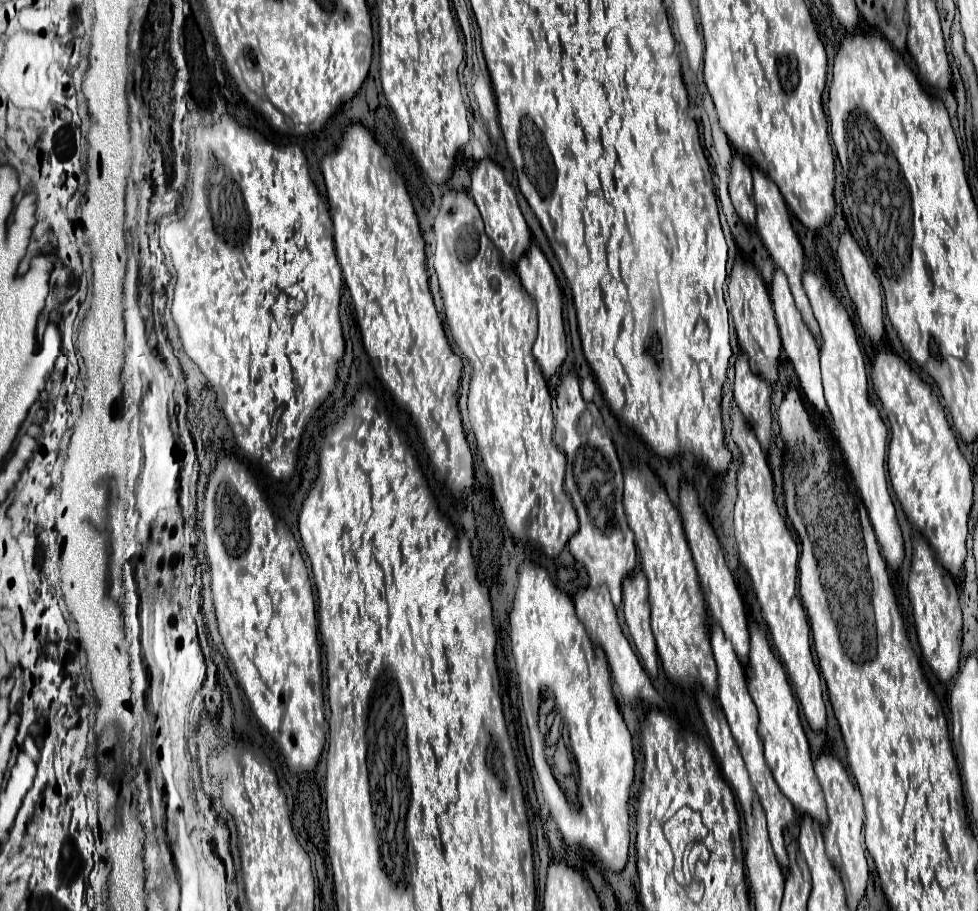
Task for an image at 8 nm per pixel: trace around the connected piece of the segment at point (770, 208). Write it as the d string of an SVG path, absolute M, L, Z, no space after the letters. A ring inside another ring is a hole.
M753 167L753 199L755 199L755 207L757 207L757 231L759 231L759 237L761 241L765 243L773 263L785 271L787 279L789 279L789 285L791 285L791 293L795 297L795 303L797 303L797 309L801 311L803 315L803 321L807 323L807 327L811 329L811 333L815 335L815 339L819 341L819 327L817 327L817 321L813 317L813 311L811 311L811 305L809 305L809 299L803 291L803 285L801 285L801 273L803 273L803 265L805 265L805 255L803 255L803 247L791 227L791 221L789 221L789 209L785 205L785 199L781 197L777 185L765 175L761 173L757 167Z

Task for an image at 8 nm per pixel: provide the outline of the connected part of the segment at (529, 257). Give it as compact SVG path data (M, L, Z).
M533 243L529 247L529 253L525 253L525 257L521 257L521 261L517 263L517 275L519 275L525 291L537 303L537 311L539 311L539 335L537 335L537 341L533 345L533 357L541 365L541 371L543 371L545 379L549 379L561 367L561 363L567 357L567 337L565 337L565 325L563 325L561 289L557 285L557 277L555 277L553 269L551 269L547 257L543 255L543 251L539 249L537 243Z

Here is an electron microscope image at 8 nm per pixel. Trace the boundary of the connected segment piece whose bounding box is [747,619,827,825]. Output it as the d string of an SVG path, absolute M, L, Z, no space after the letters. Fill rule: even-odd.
M749 619L749 633L751 633L751 653L747 665L747 689L759 711L759 737L765 745L765 761L771 767L779 789L793 803L795 811L811 815L821 825L825 825L827 823L825 797L821 797L821 785L817 785L817 775L813 773L809 743L801 725L799 705L793 697L787 673L781 661L775 657L767 633L759 627L755 619Z

